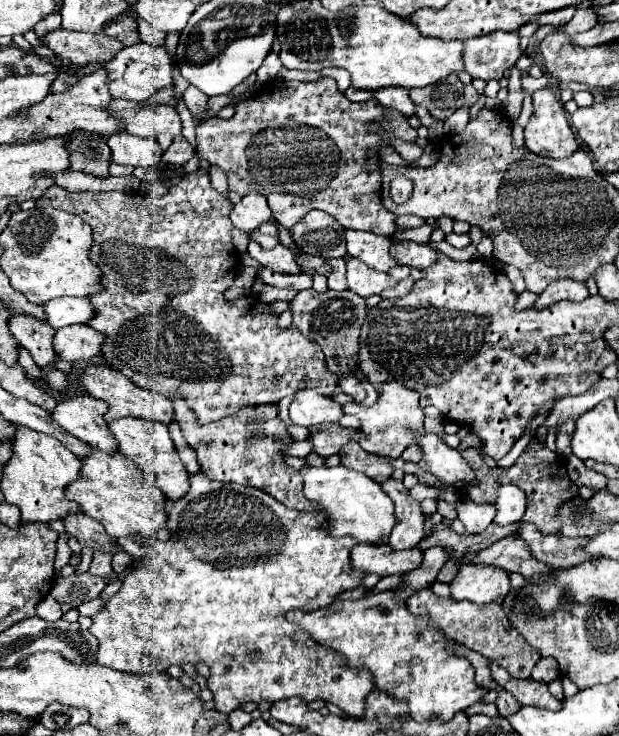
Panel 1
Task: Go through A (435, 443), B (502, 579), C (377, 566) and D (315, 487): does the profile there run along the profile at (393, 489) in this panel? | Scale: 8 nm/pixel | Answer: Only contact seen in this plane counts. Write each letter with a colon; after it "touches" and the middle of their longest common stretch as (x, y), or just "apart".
A: apart
B: apart
C: touches (400, 549)
D: touches (394, 509)

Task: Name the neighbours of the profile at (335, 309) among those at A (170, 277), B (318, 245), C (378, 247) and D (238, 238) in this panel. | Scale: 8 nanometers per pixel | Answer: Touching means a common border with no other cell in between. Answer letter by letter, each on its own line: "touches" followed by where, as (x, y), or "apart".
A: touches (320, 349)
B: apart
C: apart
D: apart

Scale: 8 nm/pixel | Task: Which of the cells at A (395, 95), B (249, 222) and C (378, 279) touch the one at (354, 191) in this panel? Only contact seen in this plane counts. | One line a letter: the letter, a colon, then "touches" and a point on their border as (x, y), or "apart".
A: touches (390, 107)
B: touches (264, 197)
C: apart

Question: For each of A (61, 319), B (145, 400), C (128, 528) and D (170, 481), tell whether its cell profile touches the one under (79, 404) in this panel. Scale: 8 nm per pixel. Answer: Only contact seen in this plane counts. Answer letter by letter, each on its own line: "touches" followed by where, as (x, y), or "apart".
A: apart
B: touches (103, 402)
C: touches (102, 450)
D: touches (114, 436)

